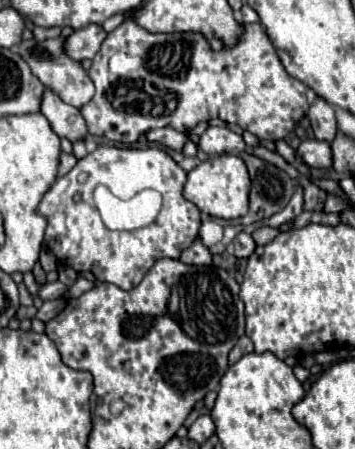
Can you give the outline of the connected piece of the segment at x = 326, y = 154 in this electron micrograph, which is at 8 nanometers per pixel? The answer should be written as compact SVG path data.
M304 140L296 148L296 158L312 168L330 168L332 166L330 144L320 142L320 140Z

